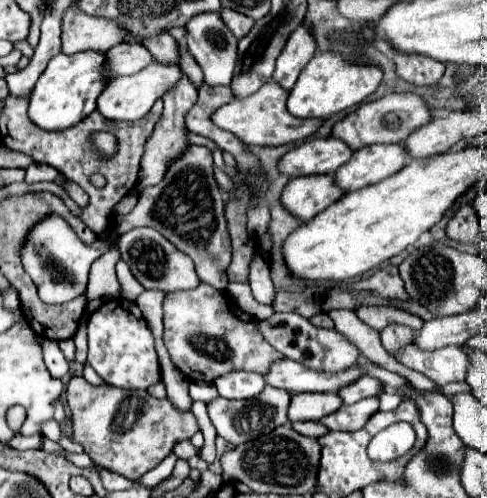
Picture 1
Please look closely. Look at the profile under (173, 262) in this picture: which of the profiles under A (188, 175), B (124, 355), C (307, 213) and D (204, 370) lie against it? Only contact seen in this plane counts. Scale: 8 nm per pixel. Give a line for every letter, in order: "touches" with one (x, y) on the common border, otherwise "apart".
A: touches (172, 245)
B: touches (132, 273)
C: apart
D: touches (184, 290)

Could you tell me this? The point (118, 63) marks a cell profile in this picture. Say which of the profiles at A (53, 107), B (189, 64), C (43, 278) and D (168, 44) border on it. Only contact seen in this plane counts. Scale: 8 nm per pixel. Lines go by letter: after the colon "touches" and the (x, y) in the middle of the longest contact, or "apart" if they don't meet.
A: touches (107, 66)
B: apart
C: apart
D: touches (146, 48)

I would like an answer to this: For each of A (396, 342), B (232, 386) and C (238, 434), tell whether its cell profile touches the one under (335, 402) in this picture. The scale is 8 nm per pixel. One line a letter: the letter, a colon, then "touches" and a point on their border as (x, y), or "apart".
A: apart
B: apart
C: touches (287, 409)

